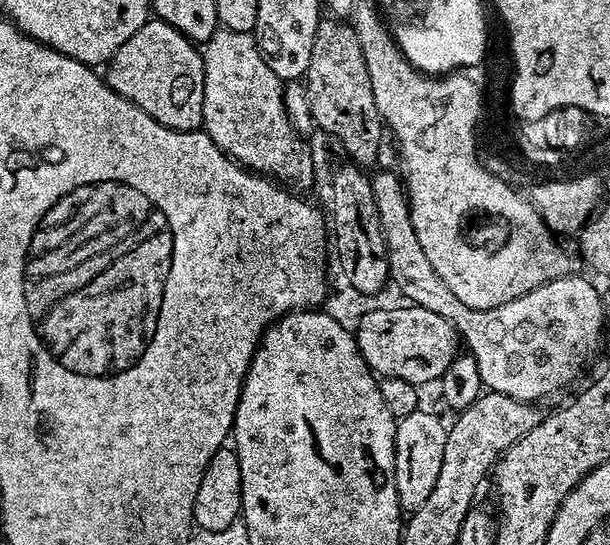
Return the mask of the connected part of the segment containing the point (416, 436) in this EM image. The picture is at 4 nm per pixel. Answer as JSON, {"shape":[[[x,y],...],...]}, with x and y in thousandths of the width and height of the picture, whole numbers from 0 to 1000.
{"shape":[[[690,747],[682,756],[654,767],[649,776],[649,804],[646,806],[646,886],[649,888],[649,899],[652,901],[652,916],[656,917],[656,932],[662,938],[674,938],[692,930],[692,923],[698,923],[698,914],[705,910],[705,901],[711,901],[711,886],[718,886],[718,864],[725,864],[725,828],[731,828],[731,798],[734,789],[730,774],[721,774],[718,767],[708,758],[700,758],[700,749]]]}

